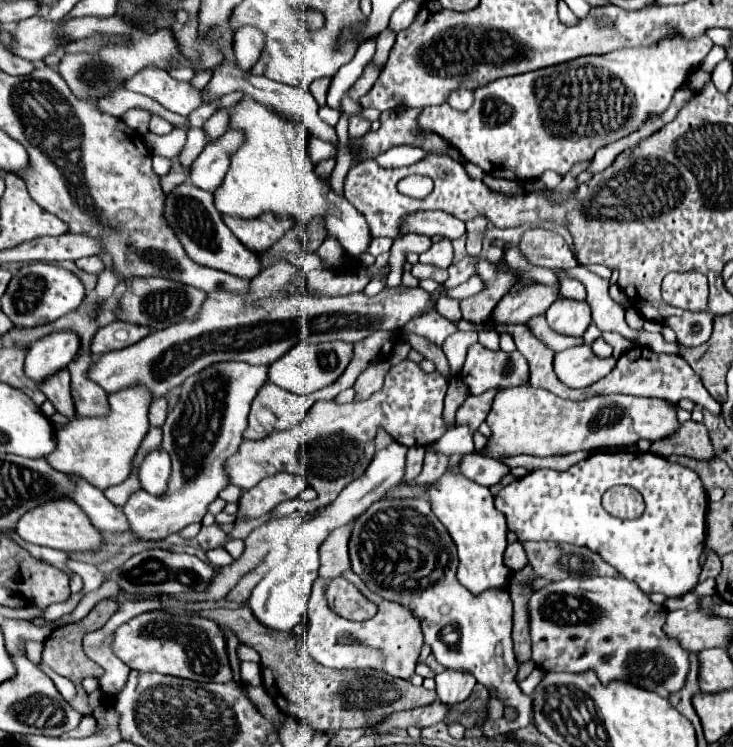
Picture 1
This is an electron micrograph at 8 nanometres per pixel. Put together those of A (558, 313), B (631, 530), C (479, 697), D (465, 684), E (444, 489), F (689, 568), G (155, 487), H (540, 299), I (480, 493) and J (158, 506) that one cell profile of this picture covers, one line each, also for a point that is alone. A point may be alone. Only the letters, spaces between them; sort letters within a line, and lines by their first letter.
A
B F
C
D
E I
G
H
J

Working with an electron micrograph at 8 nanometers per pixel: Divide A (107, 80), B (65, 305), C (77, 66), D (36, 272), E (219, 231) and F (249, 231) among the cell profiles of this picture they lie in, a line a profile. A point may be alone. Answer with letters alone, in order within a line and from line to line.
A C
B D
E
F

